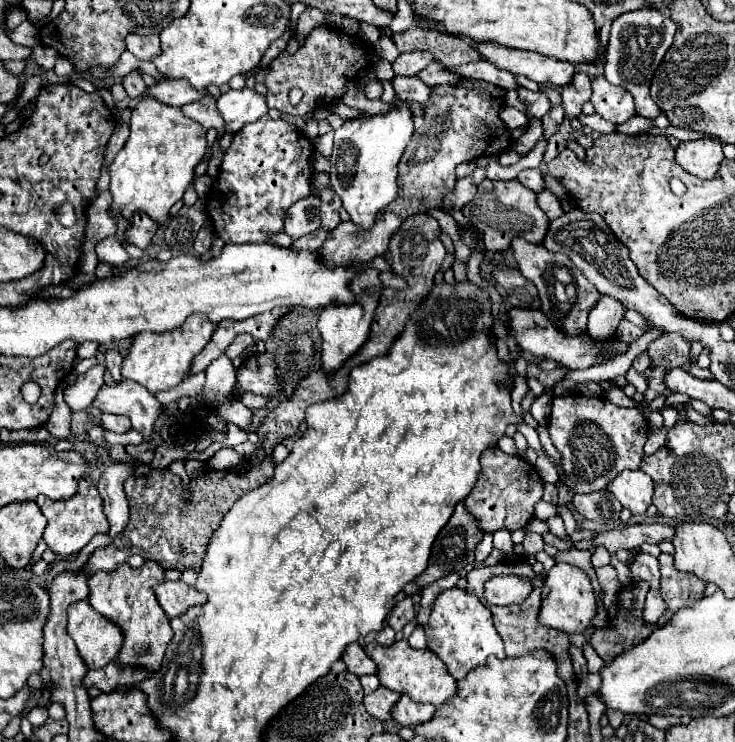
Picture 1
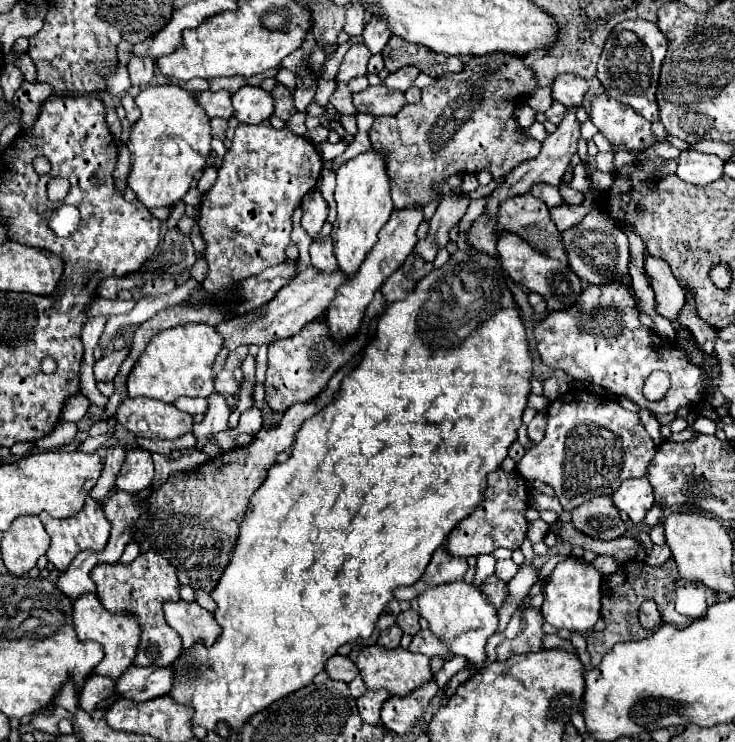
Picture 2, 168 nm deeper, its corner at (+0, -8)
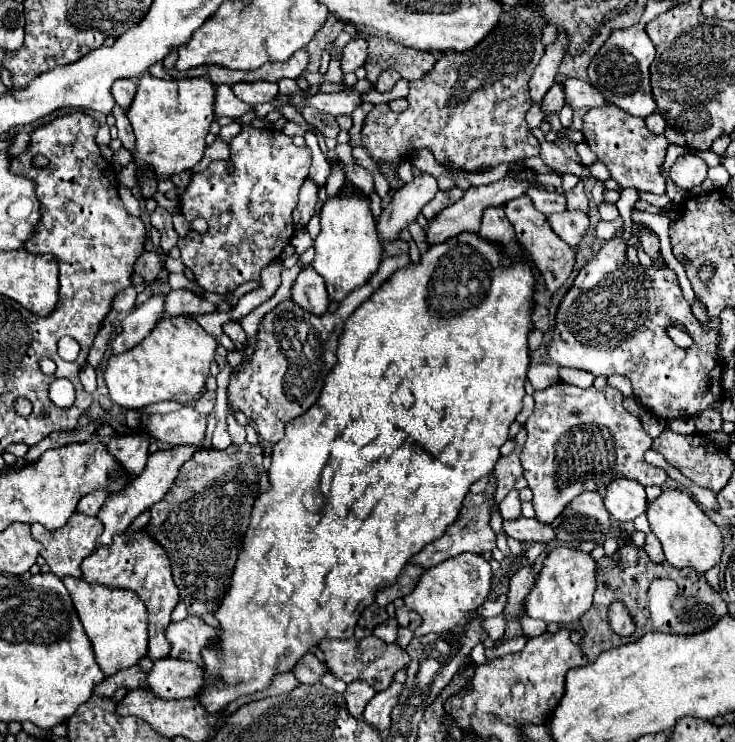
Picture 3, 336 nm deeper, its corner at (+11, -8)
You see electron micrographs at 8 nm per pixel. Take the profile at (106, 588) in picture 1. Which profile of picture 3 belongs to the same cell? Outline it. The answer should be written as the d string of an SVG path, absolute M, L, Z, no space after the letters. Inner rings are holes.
M140 528L132 536L116 534L112 544L96 548L88 558L82 560L80 568L84 572L84 580L90 584L98 582L110 588L126 588L126 590L138 592L138 596L142 598L142 602L148 606L148 612L150 612L148 616L148 630L150 630L148 658L152 660L166 658L170 652L170 644L164 632L166 632L166 626L170 624L172 610L180 602L180 594L172 580L172 568L170 568L170 560L164 548L152 542L152 538L144 532L144 528Z

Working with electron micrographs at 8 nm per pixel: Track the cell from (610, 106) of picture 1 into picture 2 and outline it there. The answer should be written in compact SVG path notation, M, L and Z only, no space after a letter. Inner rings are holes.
M607 94L593 96L589 118L599 132L615 144L617 150L643 150L657 142L651 132L651 122Z

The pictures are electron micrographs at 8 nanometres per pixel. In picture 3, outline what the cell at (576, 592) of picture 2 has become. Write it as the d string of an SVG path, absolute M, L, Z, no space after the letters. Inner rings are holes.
M558 546L544 558L542 570L536 576L536 586L526 598L526 616L556 624L574 624L592 606L592 594L596 590L596 560L578 550Z

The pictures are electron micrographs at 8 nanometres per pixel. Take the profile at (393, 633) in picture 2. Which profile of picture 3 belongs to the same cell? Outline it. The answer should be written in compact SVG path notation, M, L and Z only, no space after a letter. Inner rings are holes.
M388 618L386 622L382 622L374 628L374 636L378 636L380 640L384 640L388 644L396 642L396 634L398 634L398 624L394 618Z

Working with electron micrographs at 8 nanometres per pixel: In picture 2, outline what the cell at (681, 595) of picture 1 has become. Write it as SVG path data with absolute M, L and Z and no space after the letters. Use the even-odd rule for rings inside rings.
M635 560L623 564L613 576L603 578L601 618L605 622L605 630L591 632L587 636L587 652L591 654L591 664L593 666L597 666L603 660L603 656L607 652L611 652L611 648L615 644L627 642L627 640L641 640L641 624L639 624L639 618L637 618L637 612L639 612L639 606L649 598L653 598L657 602L659 612L661 612L665 622L669 622L677 628L685 628L695 618L705 614L705 610L709 608L709 600L711 600L711 604L715 602L715 592L711 588L707 588L703 582L687 582L687 580L679 578L677 568L673 566L673 560L667 560L659 568L651 568L651 566L647 568L645 562L635 562ZM681 588L697 588L693 592L689 590L689 598L687 598L687 600L691 600L691 606L689 606L691 614L677 612L677 596L679 596Z

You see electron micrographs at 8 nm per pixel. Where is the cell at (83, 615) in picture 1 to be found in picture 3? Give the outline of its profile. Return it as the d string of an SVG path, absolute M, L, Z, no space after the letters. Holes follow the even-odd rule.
M62 578L64 586L68 588L72 602L76 606L76 612L80 616L80 622L94 646L96 652L96 662L98 666L104 670L106 676L116 674L122 668L130 668L134 664L138 664L148 650L148 608L144 608L144 602L140 600L140 596L136 596L136 592L126 592L124 588L108 588L102 584L88 584L84 578Z

